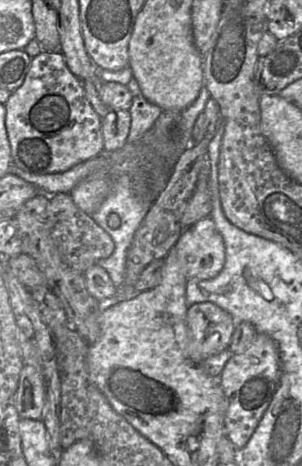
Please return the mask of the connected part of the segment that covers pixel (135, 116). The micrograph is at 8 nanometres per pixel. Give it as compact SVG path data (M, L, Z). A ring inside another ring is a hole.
M133 78L126 84L132 95L132 105L129 108L131 125L126 145L138 142L144 134L149 131L160 114L162 109L149 102L142 94L138 82Z

